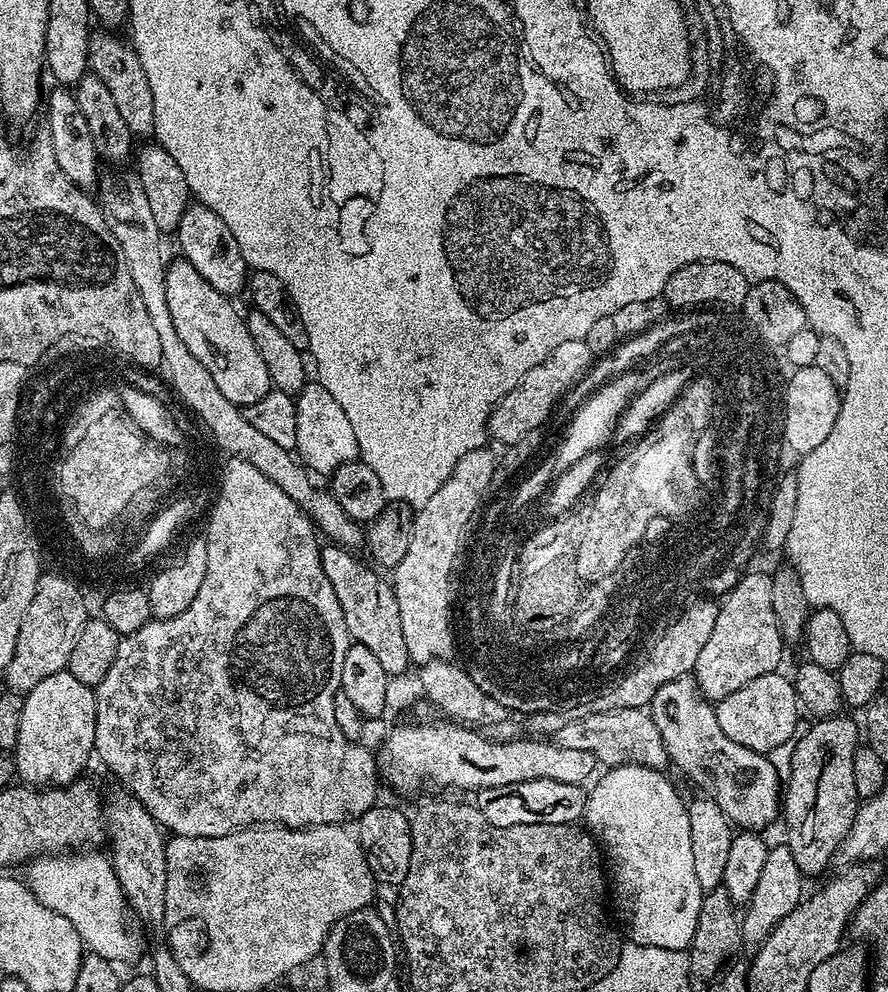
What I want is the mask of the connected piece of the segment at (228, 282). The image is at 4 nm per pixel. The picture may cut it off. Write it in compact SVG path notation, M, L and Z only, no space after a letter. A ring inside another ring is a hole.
M199 202L189 203L180 219L180 226L174 233L174 239L180 243L179 255L188 260L190 266L194 266L194 270L198 270L198 274L202 274L202 278L206 278L206 282L210 282L210 286L214 286L214 290L218 290L218 294L236 298L240 291L243 293L247 289L250 269L246 258L242 258L242 250L238 250L238 242L234 242L234 234L230 234L226 222L222 222L222 218L218 218L218 214L214 214L214 210L210 210L205 204Z

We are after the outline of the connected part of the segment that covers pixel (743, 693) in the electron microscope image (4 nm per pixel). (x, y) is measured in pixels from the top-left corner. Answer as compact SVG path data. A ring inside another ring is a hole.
M777 670L762 674L762 678L754 678L754 682L742 686L742 690L734 690L734 694L719 700L715 705L716 717L726 738L755 752L772 754L775 748L782 747L797 735L796 719L802 716L802 709L796 699L795 683L782 673Z

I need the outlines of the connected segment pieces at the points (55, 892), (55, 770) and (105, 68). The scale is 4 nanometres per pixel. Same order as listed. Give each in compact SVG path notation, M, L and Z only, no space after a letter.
M80 850L75 854L38 856L28 861L26 871L26 883L38 902L68 919L89 953L111 962L139 958L140 940L128 929L130 908L112 861L105 853L103 856L100 850Z
M67 670L58 674L50 674L50 678L42 678L42 682L38 682L38 686L34 686L24 696L24 705L22 706L22 722L18 722L18 738L14 749L14 772L17 777L21 776L25 785L31 786L37 790L41 788L63 788L66 784L73 784L74 781L81 779L85 775L84 767L88 764L88 759L93 759L96 743L94 742L94 734L96 733L96 693L93 685L86 682L78 682L78 678L74 678L74 674L70 674Z
M112 30L93 31L88 38L88 67L106 86L114 97L118 111L126 126L130 126L133 137L151 137L154 133L154 94L150 94L150 82L146 82L146 70L142 70L142 62L136 49L127 39L124 40Z

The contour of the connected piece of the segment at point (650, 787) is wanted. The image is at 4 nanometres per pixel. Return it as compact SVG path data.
M623 764L609 768L603 774L605 776L600 781L597 779L591 785L592 792L590 788L587 793L588 801L582 820L606 857L611 907L613 904L620 911L621 918L628 923L631 943L658 946L662 950L687 949L694 938L699 907L702 906L705 895L694 874L688 804L676 793L675 786L664 777L665 773L655 768L641 764Z

